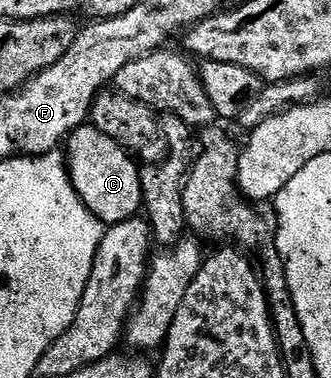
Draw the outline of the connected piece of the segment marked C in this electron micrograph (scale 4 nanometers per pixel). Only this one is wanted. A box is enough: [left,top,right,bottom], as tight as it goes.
[65,125,143,225]

